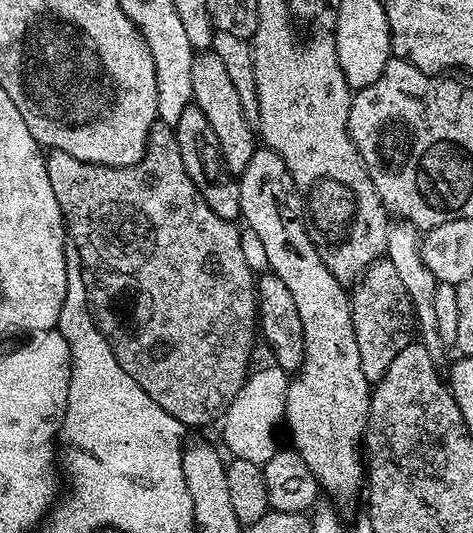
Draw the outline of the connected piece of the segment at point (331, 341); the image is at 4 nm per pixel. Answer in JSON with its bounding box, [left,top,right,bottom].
[238,146,372,500]

